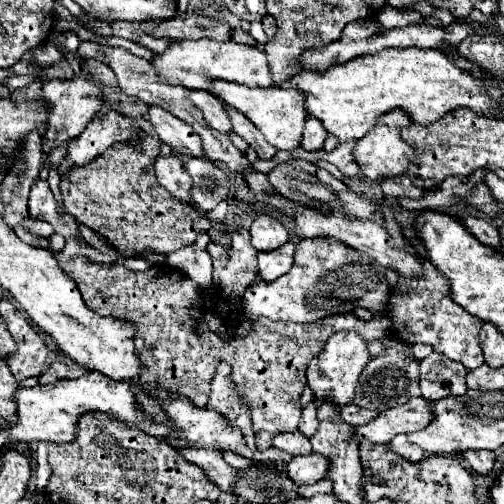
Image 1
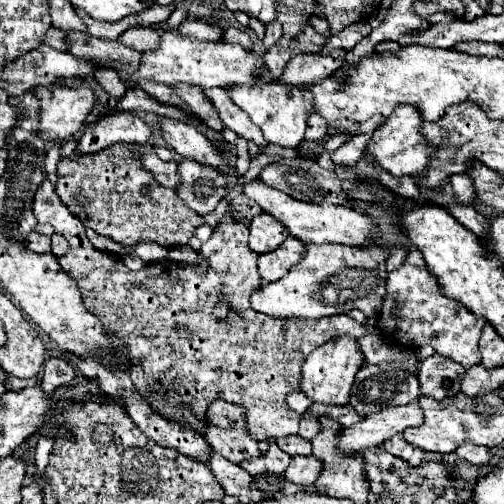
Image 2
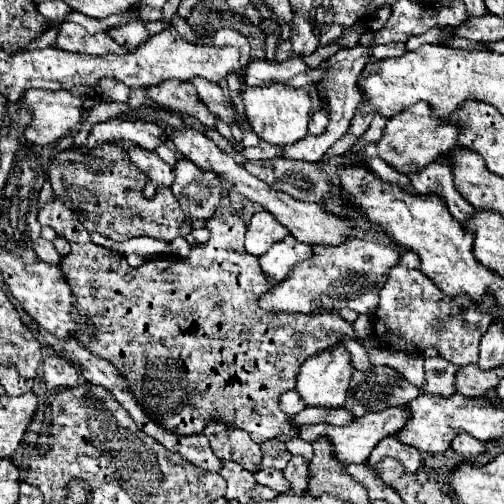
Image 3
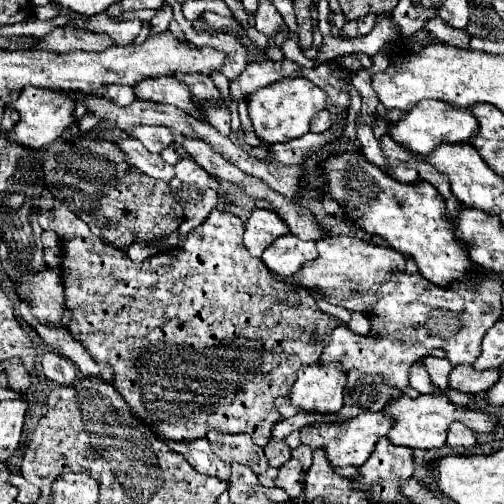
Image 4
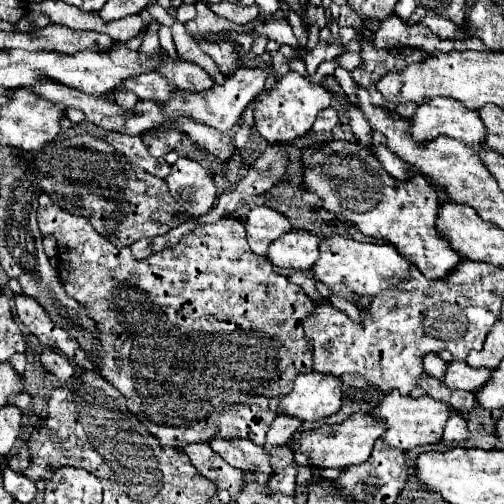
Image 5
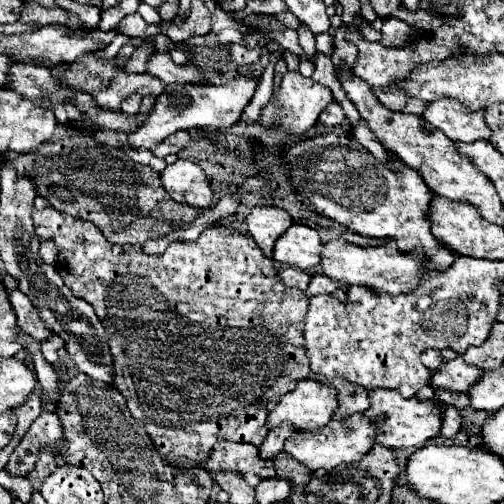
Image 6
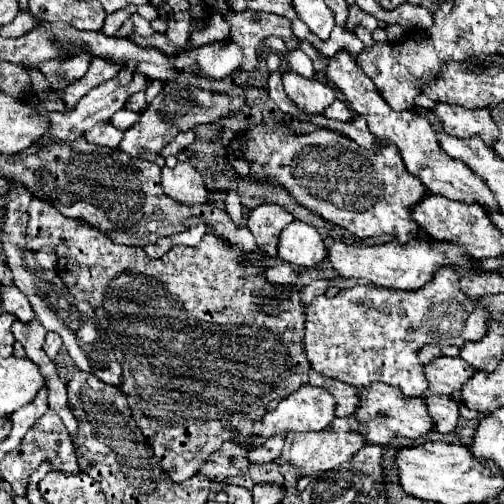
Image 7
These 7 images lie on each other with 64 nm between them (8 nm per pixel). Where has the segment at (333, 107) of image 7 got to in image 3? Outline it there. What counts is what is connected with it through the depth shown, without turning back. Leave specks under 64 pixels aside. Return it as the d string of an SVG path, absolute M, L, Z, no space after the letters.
M324 110L314 112L314 114L312 114L312 120L310 120L310 124L308 124L310 134L312 134L312 136L318 136L318 134L322 134L322 132L326 130L326 126L328 126L328 112L324 112Z

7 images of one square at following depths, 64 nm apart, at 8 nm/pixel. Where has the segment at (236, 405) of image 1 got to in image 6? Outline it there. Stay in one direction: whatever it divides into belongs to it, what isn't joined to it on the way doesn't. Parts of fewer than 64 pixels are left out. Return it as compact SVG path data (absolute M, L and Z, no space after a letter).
M228 440L216 442L210 460L206 464L208 468L230 468L240 474L254 472L266 478L276 476L272 460L262 460L258 456L258 448L246 442L228 442Z

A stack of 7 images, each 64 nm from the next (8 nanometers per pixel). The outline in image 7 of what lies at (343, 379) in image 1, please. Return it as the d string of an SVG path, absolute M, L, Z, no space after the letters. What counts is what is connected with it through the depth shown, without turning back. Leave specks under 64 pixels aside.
M304 384L300 386L296 392L288 394L272 412L268 412L260 422L254 424L254 434L250 440L238 436L236 442L240 444L246 444L248 448L256 448L258 444L262 444L264 440L268 440L272 434L276 432L308 432L308 430L326 430L330 426L330 422L334 420L334 398L332 394L322 388L322 386L310 386L310 384Z

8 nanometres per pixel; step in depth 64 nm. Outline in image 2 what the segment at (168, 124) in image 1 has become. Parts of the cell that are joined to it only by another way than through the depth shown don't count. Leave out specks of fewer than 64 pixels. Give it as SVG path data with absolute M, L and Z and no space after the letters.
M158 116L158 124L162 128L162 136L166 144L186 160L194 160L218 170L230 170L220 152L212 148L212 144L198 132L192 124L172 120L166 116Z

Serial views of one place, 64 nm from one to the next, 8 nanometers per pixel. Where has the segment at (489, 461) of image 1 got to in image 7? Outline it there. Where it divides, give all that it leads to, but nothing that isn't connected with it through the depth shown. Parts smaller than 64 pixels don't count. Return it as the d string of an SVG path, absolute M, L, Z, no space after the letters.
M430 396L426 398L434 428L442 434L452 434L458 424L458 404L448 396Z

